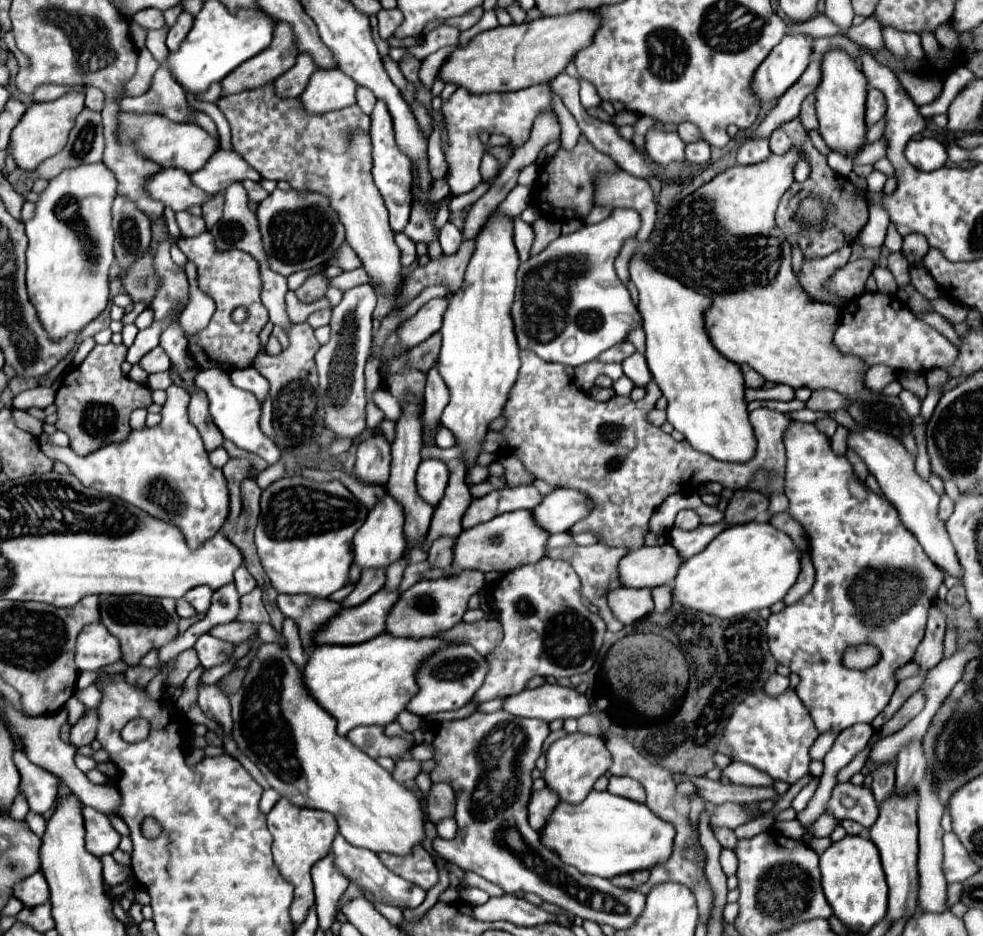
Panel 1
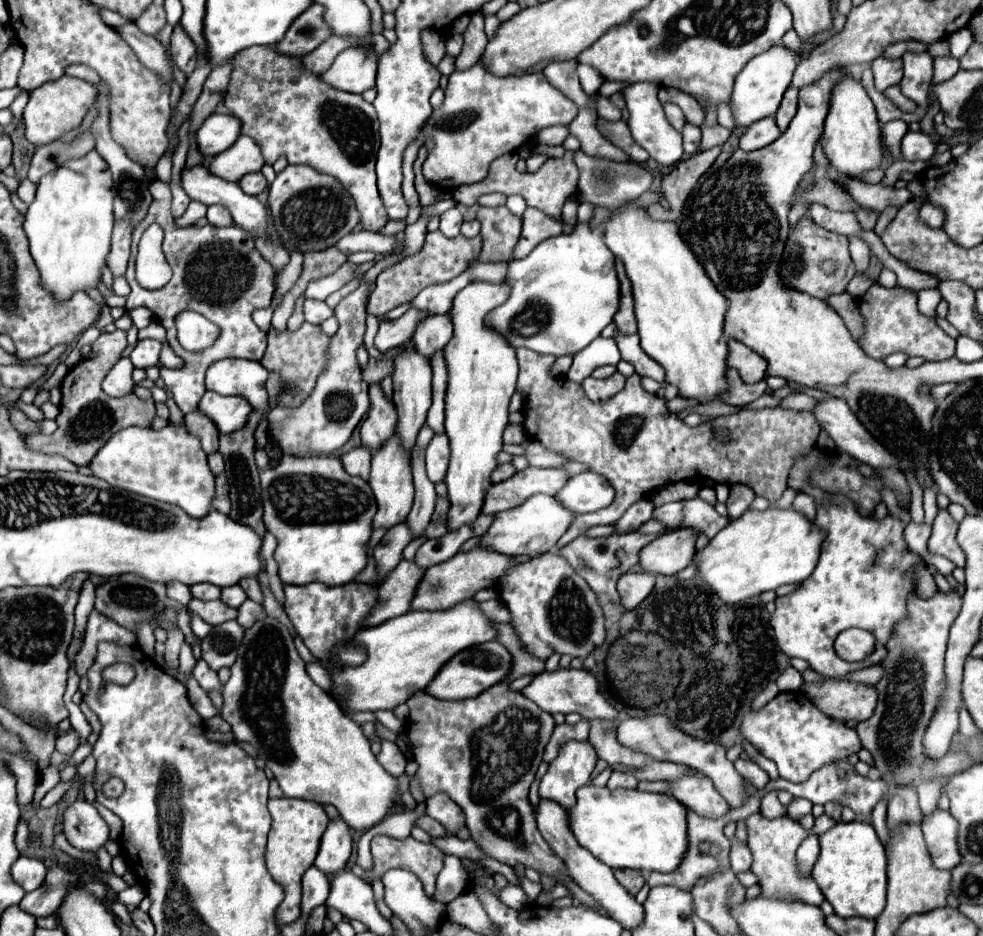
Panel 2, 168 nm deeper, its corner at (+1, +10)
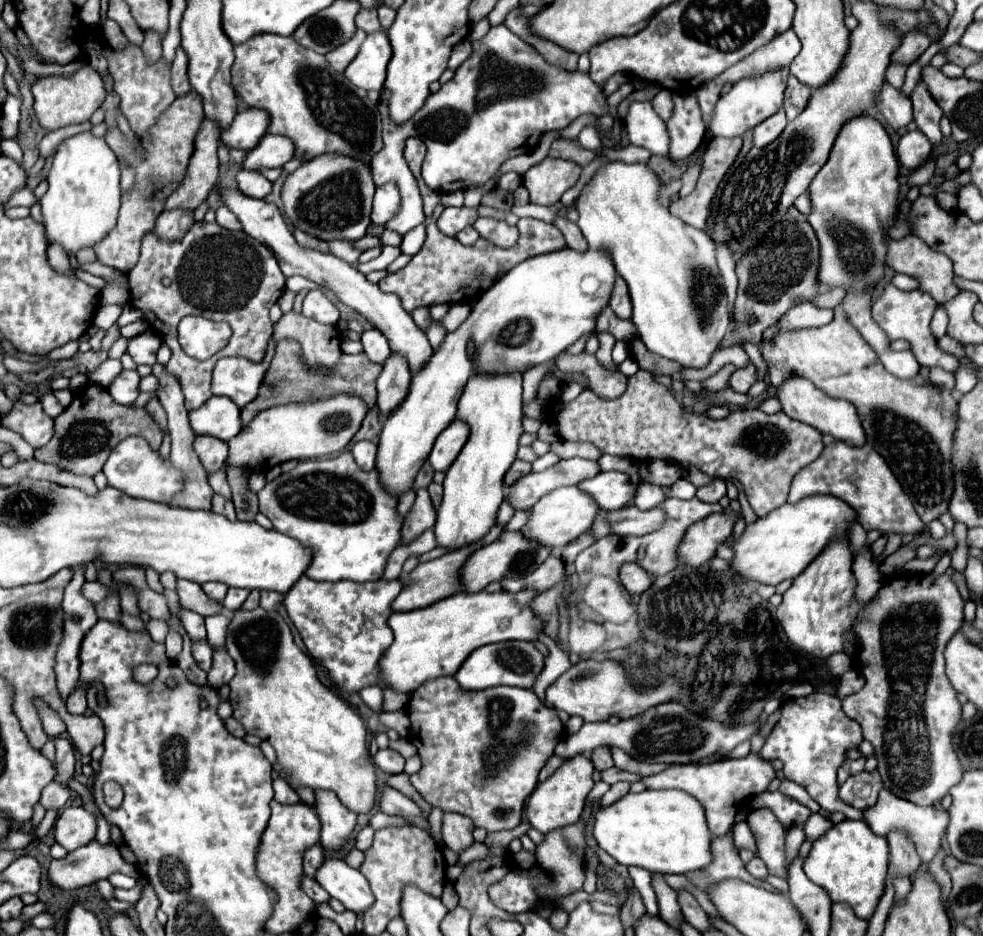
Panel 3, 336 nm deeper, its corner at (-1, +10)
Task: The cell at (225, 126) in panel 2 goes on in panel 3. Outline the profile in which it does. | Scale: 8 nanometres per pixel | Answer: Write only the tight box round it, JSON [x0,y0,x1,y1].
[220,108,268,150]

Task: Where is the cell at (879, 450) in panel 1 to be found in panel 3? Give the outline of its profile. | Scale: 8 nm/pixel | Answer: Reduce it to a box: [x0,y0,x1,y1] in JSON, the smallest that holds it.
[776,378,866,444]

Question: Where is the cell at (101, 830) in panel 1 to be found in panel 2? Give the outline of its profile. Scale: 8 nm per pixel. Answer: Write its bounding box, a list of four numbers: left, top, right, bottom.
[62,800,108,852]

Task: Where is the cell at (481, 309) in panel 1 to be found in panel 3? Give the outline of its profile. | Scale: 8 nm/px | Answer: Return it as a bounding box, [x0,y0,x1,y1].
[434,372,524,548]

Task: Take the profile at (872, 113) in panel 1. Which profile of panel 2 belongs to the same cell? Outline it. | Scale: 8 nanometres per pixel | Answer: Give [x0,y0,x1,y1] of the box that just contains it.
[872,56,902,92]

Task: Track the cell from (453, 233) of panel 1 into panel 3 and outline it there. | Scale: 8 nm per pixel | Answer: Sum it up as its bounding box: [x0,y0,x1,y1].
[438,206,478,236]

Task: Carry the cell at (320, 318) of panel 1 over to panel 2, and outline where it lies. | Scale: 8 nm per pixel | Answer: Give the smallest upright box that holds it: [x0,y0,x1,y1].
[304,300,334,324]

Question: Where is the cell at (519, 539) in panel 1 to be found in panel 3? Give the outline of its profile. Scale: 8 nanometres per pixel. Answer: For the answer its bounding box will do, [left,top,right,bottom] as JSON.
[522,486,598,548]

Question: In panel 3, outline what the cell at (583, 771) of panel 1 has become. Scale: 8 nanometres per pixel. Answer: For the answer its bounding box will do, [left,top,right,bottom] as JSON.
[526,754,594,834]

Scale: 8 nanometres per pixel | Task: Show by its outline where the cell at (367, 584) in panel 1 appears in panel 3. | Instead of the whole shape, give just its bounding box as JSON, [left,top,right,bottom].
[400,488,436,546]

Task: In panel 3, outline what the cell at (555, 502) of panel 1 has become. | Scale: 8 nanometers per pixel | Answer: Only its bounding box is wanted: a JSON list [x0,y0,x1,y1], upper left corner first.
[578,472,636,512]

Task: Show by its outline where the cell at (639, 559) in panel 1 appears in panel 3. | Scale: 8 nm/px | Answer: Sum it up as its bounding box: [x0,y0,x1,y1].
[678,514,736,568]

